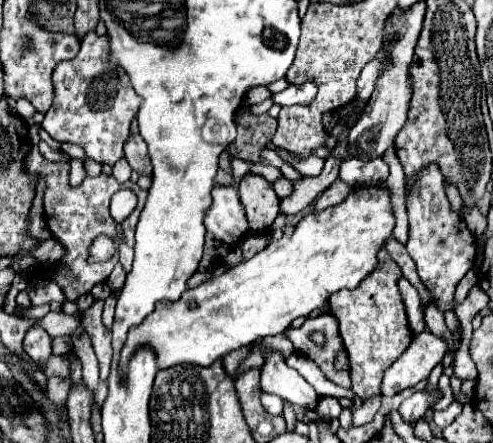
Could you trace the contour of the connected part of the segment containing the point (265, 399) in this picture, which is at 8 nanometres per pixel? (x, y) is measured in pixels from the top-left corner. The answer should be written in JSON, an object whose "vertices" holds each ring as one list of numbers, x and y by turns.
{"vertices":[[265,391,261,393,261,405,271,415,281,415,281,411,283,411,283,399,279,399,275,395,269,395]]}

